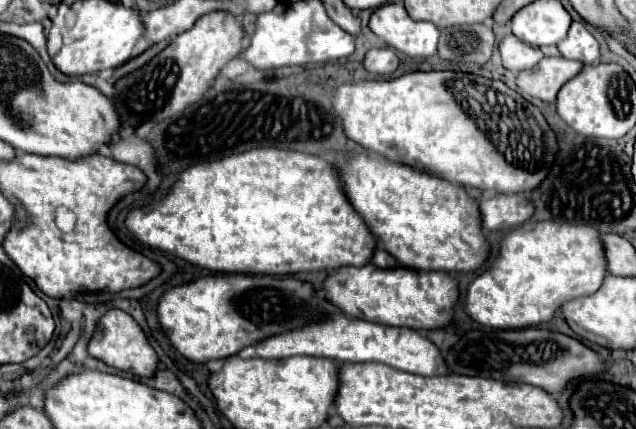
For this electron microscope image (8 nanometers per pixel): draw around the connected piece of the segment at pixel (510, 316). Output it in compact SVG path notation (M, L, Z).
M527 221L519 227L509 229L499 241L499 253L475 279L467 285L467 295L463 309L465 313L487 327L495 329L525 329L535 327L539 323L551 321L553 313L569 299L579 295L591 295L601 287L601 281L607 273L603 245L599 239L599 231L587 225L569 225L555 221Z

